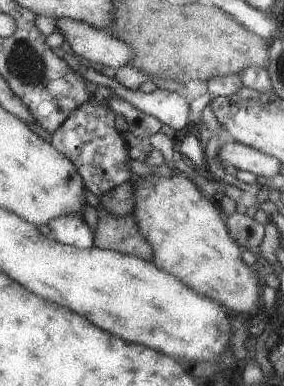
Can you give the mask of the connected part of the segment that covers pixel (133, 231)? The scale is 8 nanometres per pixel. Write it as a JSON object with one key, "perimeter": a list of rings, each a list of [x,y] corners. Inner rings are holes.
{"perimeter":[[[108,213],[99,216],[96,226],[96,245],[120,253],[156,260],[153,245],[141,232],[135,214],[125,218],[115,218]]]}

